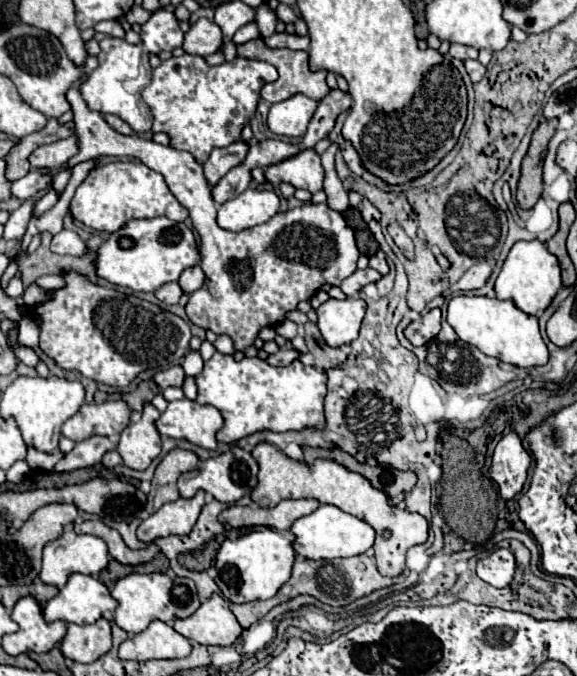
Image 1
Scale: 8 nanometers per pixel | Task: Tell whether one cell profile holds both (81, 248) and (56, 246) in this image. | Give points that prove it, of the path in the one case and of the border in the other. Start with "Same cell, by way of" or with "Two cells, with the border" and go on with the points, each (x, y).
Same cell, by way of (68, 241)

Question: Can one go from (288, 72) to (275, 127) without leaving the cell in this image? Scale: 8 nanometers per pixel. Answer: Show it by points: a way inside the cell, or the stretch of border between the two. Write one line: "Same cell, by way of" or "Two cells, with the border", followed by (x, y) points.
Two cells, with the border (270, 105), (287, 100), (287, 98), (291, 98), (295, 94), (302, 93), (318, 103)

